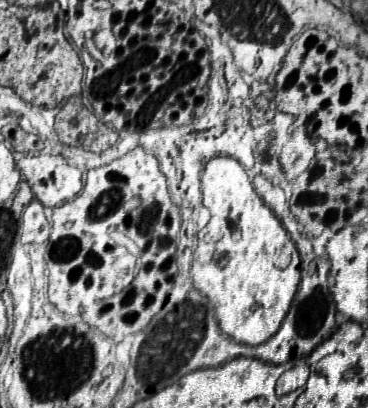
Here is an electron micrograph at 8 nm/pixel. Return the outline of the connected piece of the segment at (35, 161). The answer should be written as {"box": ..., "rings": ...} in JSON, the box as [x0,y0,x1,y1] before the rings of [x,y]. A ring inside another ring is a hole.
{"box":[18,153,82,207],"rings":[[[40,153],[20,159],[18,167],[24,179],[30,183],[34,197],[44,207],[58,207],[82,191],[80,169],[68,165],[62,157]]]}

